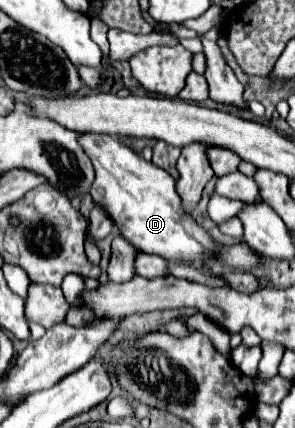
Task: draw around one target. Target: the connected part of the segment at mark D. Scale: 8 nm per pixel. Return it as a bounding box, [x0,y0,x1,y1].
[79,134,219,264]

